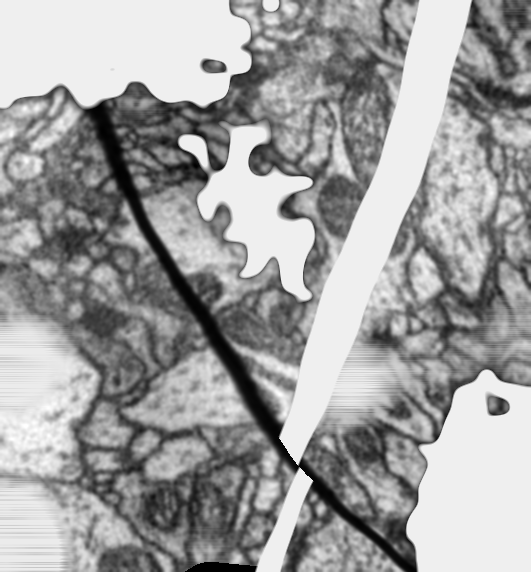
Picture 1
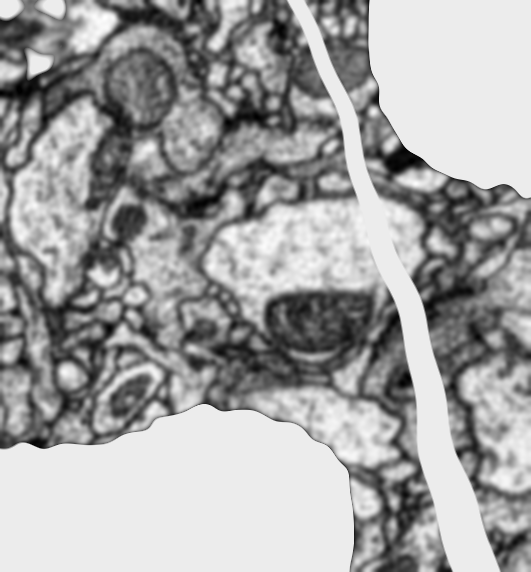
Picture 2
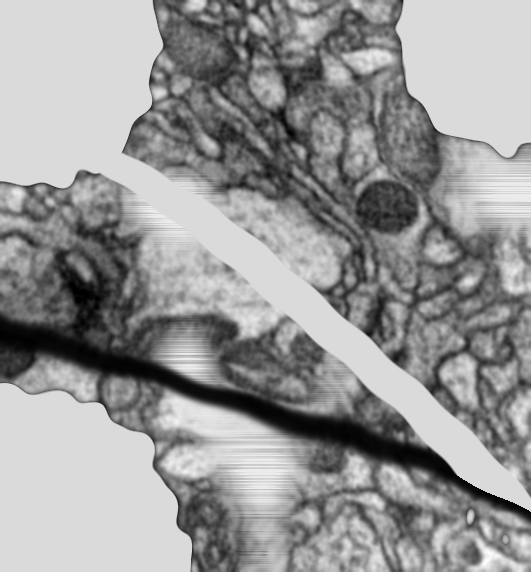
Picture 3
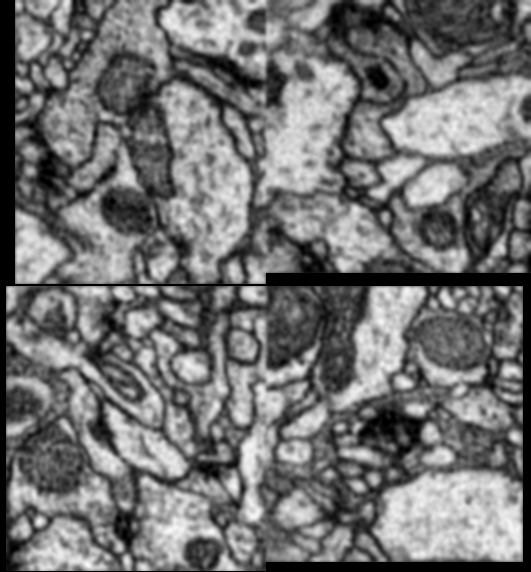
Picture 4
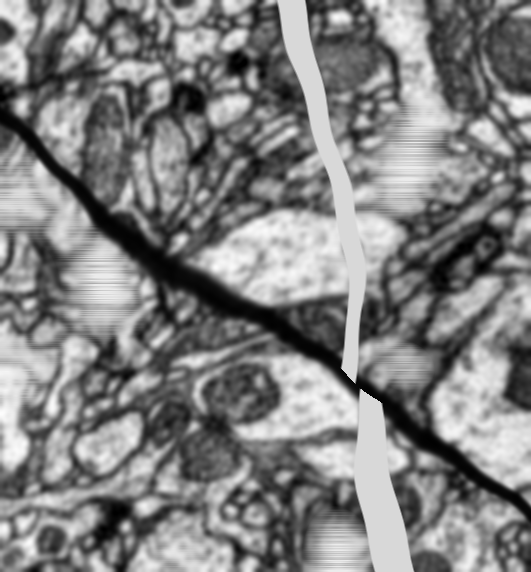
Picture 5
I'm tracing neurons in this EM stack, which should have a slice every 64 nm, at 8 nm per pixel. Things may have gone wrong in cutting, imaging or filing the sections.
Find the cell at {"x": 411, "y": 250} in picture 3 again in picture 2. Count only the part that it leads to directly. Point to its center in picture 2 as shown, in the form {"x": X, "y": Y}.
{"x": 163, "y": 245}

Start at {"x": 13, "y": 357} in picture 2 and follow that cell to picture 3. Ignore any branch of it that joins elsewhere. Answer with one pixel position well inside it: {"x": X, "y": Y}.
{"x": 482, "y": 344}

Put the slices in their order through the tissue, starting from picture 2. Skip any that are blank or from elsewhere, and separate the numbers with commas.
2, 4, 1, 5, 3

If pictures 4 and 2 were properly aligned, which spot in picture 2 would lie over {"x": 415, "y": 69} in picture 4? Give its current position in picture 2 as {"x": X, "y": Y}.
{"x": 367, "y": 373}

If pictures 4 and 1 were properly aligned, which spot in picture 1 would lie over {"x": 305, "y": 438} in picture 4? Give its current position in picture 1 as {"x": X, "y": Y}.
{"x": 44, "y": 152}

